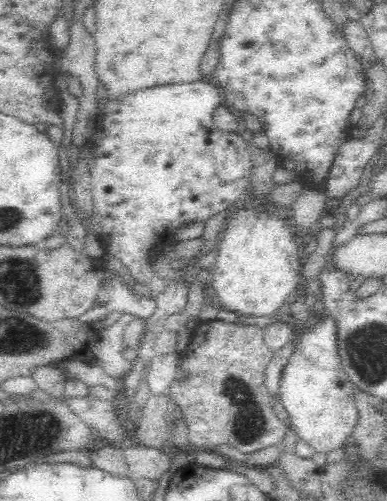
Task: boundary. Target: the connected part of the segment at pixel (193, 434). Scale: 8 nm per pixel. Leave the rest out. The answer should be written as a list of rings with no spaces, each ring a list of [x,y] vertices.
[[[215,319],[200,322],[199,326],[194,328],[191,332],[192,335],[188,349],[186,349],[183,354],[179,355],[179,363],[184,369],[187,369],[189,378],[186,382],[173,381],[170,386],[170,395],[173,399],[172,403],[176,403],[183,413],[183,418],[185,419],[188,429],[187,439],[189,440],[190,446],[194,449],[201,450],[212,449],[214,446],[219,446],[224,443],[232,445],[232,447],[235,447],[242,453],[252,453],[254,451],[260,451],[260,449],[266,449],[266,447],[272,447],[272,445],[280,445],[285,436],[286,426],[279,417],[276,417],[272,407],[272,393],[266,389],[266,383],[264,383],[266,367],[270,365],[275,351],[269,349],[269,347],[264,344],[261,328],[257,325],[242,325],[240,323],[230,323]]]

